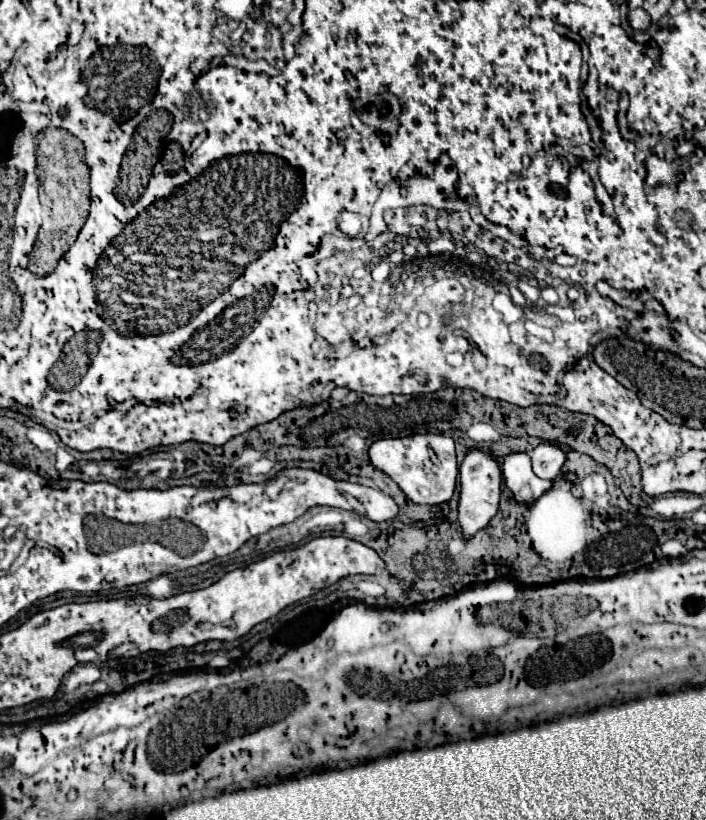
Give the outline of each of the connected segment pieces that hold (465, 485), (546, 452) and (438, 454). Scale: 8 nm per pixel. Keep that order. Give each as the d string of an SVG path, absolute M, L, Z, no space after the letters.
M471 449L459 467L461 477L461 497L459 497L459 525L465 539L473 539L477 531L485 529L491 517L497 513L499 495L501 495L501 469L499 463L491 459L489 453Z
M543 443L543 477L545 479L557 477L561 469L561 461L565 461L565 453L559 447Z
M425 433L425 435L411 435L403 439L381 439L375 441L369 449L371 463L385 471L417 505L441 505L447 503L457 485L457 457L455 457L455 443L451 437L441 433Z

